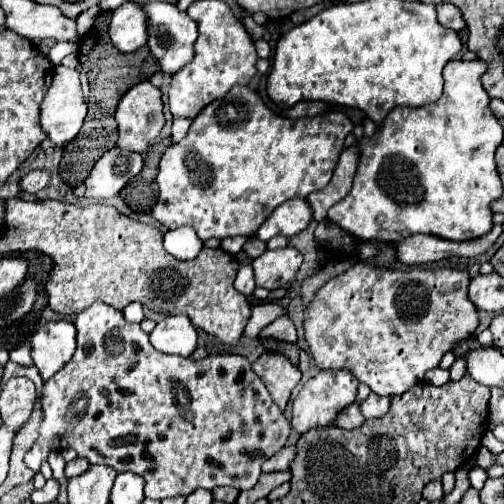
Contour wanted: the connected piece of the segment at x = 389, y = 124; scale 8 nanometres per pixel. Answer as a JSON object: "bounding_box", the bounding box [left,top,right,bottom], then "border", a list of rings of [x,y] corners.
{"bounding_box":[327,60,503,242],"border":[[[451,60],[443,70],[445,90],[437,102],[419,108],[393,108],[383,120],[383,128],[373,138],[359,142],[361,162],[353,178],[353,188],[341,202],[329,208],[327,218],[361,240],[397,242],[411,234],[433,234],[463,242],[491,232],[491,202],[503,194],[503,184],[493,160],[497,146],[503,142],[503,128],[489,110],[489,94],[481,86],[485,70],[487,62],[483,60]]]}

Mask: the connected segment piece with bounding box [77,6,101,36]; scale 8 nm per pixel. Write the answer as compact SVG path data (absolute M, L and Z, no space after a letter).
M93 6L93 8L89 8L89 10L85 10L83 14L77 16L77 26L79 26L79 34L81 34L81 36L87 32L89 26L93 26L95 18L99 16L99 12L101 12L101 8L99 8L99 6Z

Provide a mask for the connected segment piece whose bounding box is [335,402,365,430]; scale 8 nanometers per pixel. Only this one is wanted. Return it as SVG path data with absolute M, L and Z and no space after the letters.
M353 402L347 410L343 410L343 414L339 414L339 422L335 422L335 426L351 430L351 428L359 428L363 422L365 422L365 418L359 410L359 404Z

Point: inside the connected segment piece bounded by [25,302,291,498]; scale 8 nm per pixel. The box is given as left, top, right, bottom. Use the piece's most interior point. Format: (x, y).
(182, 424)

